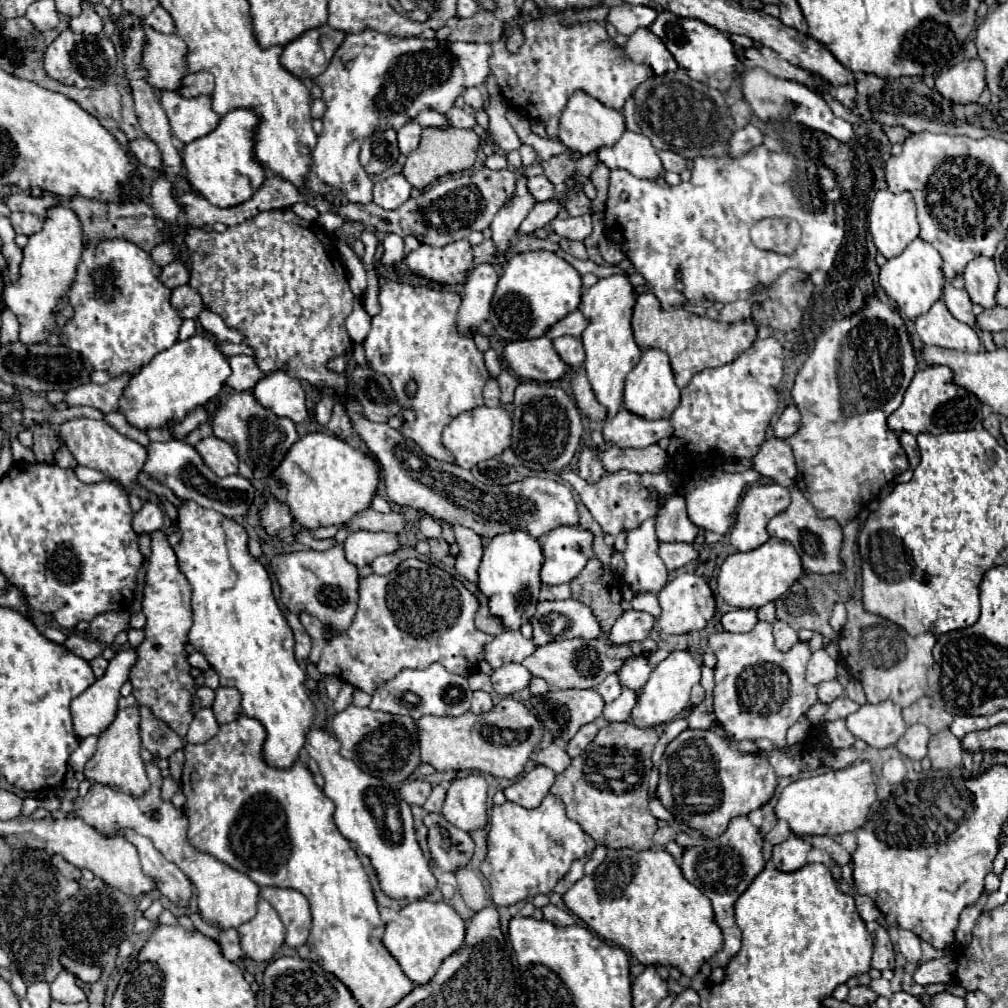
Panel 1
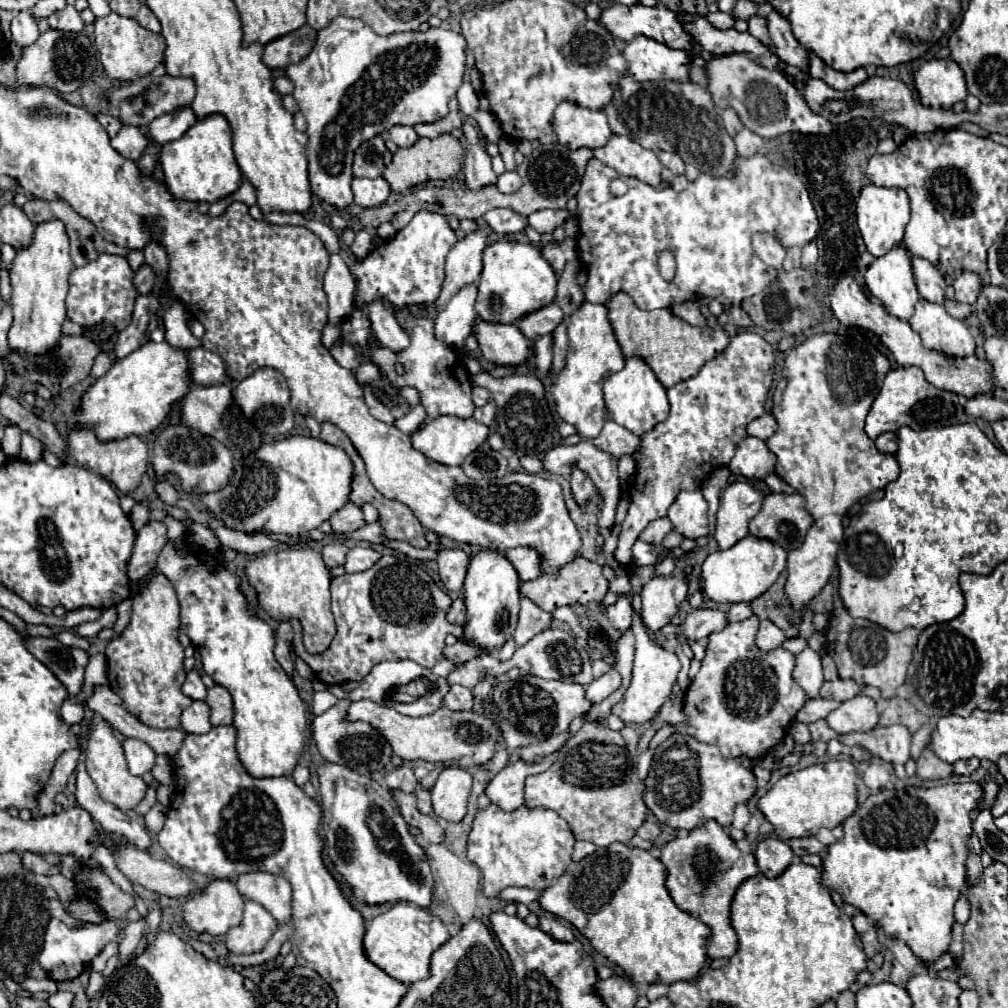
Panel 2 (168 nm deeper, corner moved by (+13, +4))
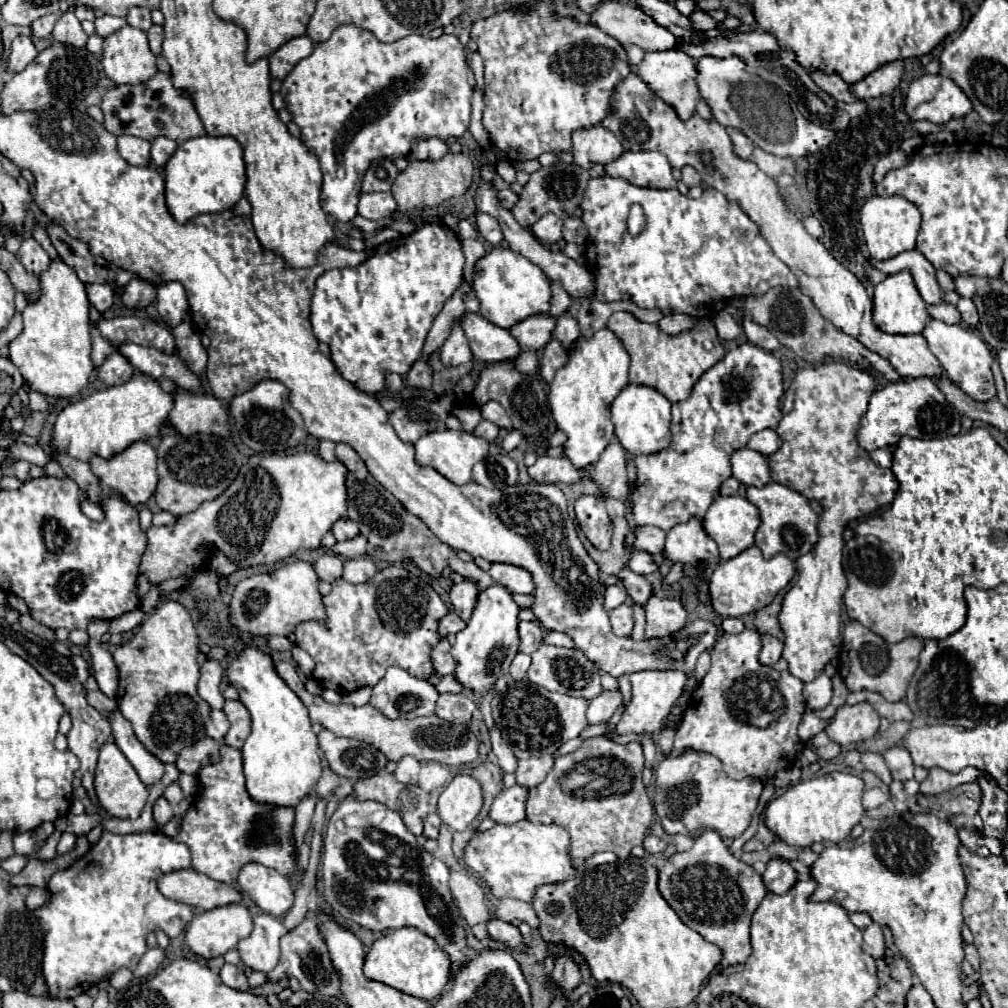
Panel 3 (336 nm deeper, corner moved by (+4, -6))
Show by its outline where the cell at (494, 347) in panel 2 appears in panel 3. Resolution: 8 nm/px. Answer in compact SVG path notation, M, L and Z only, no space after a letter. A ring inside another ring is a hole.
M466 313L462 319L462 329L470 341L472 353L476 359L486 363L500 363L500 361L514 361L522 349L518 341L510 335L508 329L492 325L484 321L482 315Z

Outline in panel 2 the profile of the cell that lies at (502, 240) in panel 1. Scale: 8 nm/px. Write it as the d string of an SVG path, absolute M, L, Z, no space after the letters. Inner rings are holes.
M475 231L471 235L467 235L465 239L457 241L457 245L451 249L451 253L447 255L447 263L445 263L445 281L443 281L443 289L439 299L435 301L437 311L443 311L443 307L449 303L449 299L467 283L477 283L483 263L483 249L487 235L483 231Z

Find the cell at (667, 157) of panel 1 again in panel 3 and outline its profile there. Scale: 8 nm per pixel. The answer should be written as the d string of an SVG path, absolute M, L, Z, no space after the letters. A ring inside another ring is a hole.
M682 167L682 183L686 185L686 187L694 187L694 185L700 185L700 175L698 175L698 171L696 169L692 169L692 167Z

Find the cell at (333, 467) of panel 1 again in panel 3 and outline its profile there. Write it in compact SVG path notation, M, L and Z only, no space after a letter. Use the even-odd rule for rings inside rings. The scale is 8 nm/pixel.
M302 451L294 455L252 455L246 465L242 465L238 477L232 481L232 485L214 501L206 501L200 505L200 509L182 515L174 525L164 527L150 527L146 531L148 535L148 547L140 563L140 573L150 583L162 583L170 577L184 575L190 569L198 569L206 563L208 551L218 549L224 551L232 563L250 567L260 563L276 563L282 561L296 551L310 551L318 549L324 533L332 529L332 525L346 515L348 511L348 491L346 491L346 475L348 469L344 469L344 463L332 461L326 463L320 455Z

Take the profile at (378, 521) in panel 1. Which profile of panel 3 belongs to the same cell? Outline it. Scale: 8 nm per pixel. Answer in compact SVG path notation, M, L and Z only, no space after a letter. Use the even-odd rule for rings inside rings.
M342 517L342 519L338 519L338 521L334 523L332 533L334 533L336 541L346 541L346 539L354 539L354 537L360 533L360 529L358 529L358 525L356 525L352 519Z

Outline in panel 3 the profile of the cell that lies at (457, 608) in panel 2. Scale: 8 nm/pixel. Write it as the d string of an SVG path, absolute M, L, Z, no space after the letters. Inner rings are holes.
M450 611L446 617L440 619L440 627L438 627L438 631L440 631L442 637L446 637L446 635L450 635L450 633L458 633L458 631L462 631L464 627L466 627L466 623L464 623L454 611Z

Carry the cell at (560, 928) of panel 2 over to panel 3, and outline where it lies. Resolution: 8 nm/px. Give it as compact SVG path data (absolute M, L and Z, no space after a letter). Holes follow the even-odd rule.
M560 955L554 959L552 979L566 991L574 991L582 983L582 973L578 963L570 955Z

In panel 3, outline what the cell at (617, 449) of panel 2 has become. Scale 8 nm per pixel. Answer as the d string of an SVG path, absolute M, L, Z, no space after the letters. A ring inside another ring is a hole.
M616 439L604 449L600 459L592 465L592 479L598 485L598 489L606 491L604 497L622 501L628 495L628 481L626 481L628 459L630 459L628 451Z

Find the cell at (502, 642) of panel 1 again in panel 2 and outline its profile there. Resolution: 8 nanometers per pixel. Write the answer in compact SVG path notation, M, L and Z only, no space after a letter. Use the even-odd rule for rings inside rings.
M457 641L455 645L445 645L445 649L443 649L443 657L451 659L455 663L465 663L465 661L477 657L479 653L481 653L481 649L477 645L463 643L463 641Z

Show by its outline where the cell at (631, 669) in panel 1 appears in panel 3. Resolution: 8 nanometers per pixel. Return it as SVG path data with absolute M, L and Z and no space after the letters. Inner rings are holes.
M618 689L602 691L588 705L588 711L586 711L588 723L606 723L620 705L622 705L622 693Z

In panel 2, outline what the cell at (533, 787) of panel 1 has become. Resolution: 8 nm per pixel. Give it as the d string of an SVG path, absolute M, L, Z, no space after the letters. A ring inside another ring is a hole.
M555 753L545 757L537 765L529 765L529 763L523 763L523 761L511 763L489 781L489 785L485 789L485 795L491 799L491 803L501 807L503 811L515 811L523 805L525 777L545 771L553 761L555 761Z

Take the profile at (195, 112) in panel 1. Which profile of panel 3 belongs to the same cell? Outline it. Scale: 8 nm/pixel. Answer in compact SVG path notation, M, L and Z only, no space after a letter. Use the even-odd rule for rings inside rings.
M156 137L156 139L152 141L152 151L150 151L152 163L158 165L158 167L164 165L164 163L172 157L172 153L176 151L176 147L178 147L176 141L172 141L172 139L168 139L168 137Z

